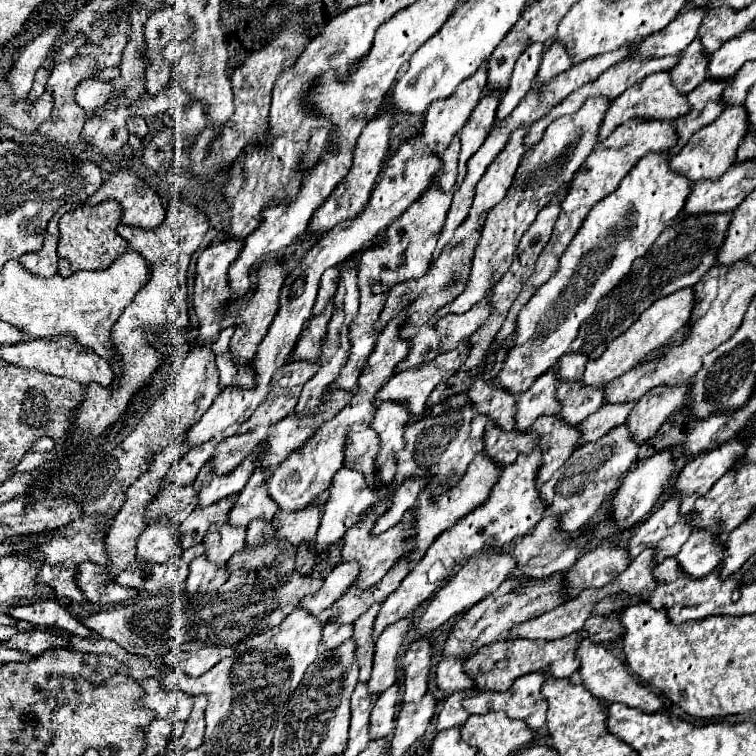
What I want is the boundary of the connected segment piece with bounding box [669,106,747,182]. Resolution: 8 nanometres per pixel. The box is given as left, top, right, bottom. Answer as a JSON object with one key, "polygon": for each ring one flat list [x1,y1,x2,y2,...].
{"polygon":[[743,106,725,108,725,112,717,120,713,120,711,124,707,124,705,128,701,128,699,132,695,132,689,138,689,142,681,148,681,152,671,158,671,162,669,162,671,164,671,170,675,174,685,176,689,182,715,180,715,176,725,174,725,170,733,164,737,146,739,146,739,142,743,140,745,134,747,134,745,108]]}

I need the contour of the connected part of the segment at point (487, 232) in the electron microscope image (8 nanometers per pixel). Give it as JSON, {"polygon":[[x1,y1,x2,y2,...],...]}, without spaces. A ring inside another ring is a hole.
{"polygon":[[589,98,575,114,557,118,555,122,551,122,547,126,541,142,523,156,507,196,489,212,489,216,485,220,485,228,483,228,481,238,479,238,477,248,475,248,473,268,471,268,471,276,469,276,465,290,451,304,441,308,429,320,429,324,435,324,441,316,445,316,449,312,455,312,455,314,467,312,493,286,491,276,495,282,499,282,499,278,505,274,505,270,513,262,513,252,515,252,523,232,529,228,529,224,533,224,537,212,553,198,553,194,557,192,559,186,563,186,567,180,571,180,571,176,581,168,585,158,591,154,591,150,597,142,599,124,601,124,607,108,609,108,609,100]]}

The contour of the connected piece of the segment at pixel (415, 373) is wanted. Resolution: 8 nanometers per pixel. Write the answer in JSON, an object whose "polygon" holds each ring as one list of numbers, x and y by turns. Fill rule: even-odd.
{"polygon":[[463,340,457,348,449,350,449,352,443,352,441,356,437,356,435,360,427,362,427,364,421,364,413,370,407,370,407,372,399,372,397,376,393,376,383,388,381,392,377,392,377,404,385,402,385,400,397,400,397,402,407,402,409,408,411,408,411,414,413,416,419,416,423,410,425,410,425,402,429,398,429,394,433,392,433,388,441,382,441,380,449,380,449,376,453,376,461,364,467,360,469,356,469,340]]}

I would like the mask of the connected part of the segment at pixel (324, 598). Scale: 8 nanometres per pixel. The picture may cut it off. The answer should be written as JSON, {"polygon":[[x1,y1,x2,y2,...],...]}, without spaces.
{"polygon":[[357,562,339,564,325,578,321,590,317,594,313,594,313,596,305,596,305,600,301,600,301,604,299,604,299,608,305,608,307,612,313,612,313,616,319,616,339,596,343,596,343,592,351,586,351,582,357,578,357,574,359,574,359,564]]}

